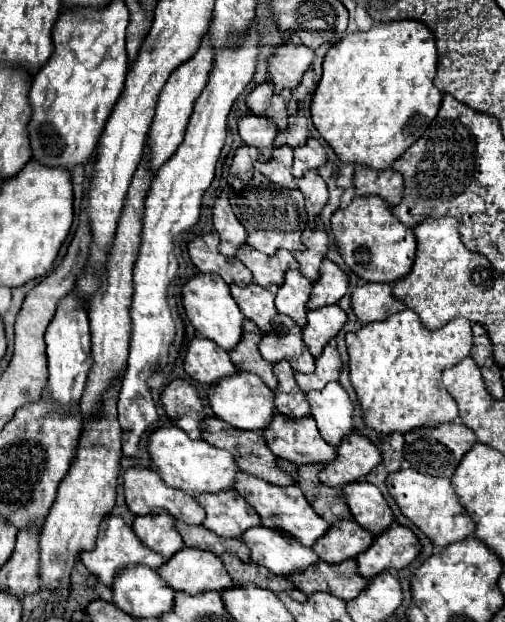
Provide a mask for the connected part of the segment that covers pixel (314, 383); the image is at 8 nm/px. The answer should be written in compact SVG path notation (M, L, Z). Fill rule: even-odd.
M328 343L322 351L322 355L316 359L316 371L306 375L306 373L296 373L296 383L298 387L308 393L312 389L322 389L330 381L338 381L342 369L342 361L338 355L338 349L334 343Z

